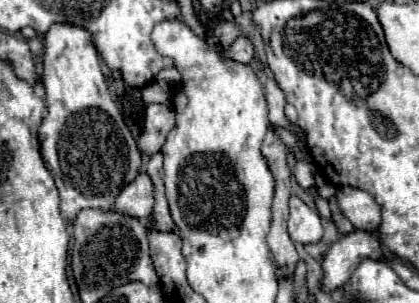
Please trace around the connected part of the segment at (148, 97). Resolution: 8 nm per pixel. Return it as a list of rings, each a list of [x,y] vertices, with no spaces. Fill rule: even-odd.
[[[151,83],[143,87],[143,101],[145,103],[171,103],[171,93],[165,93],[159,89],[157,83]]]

